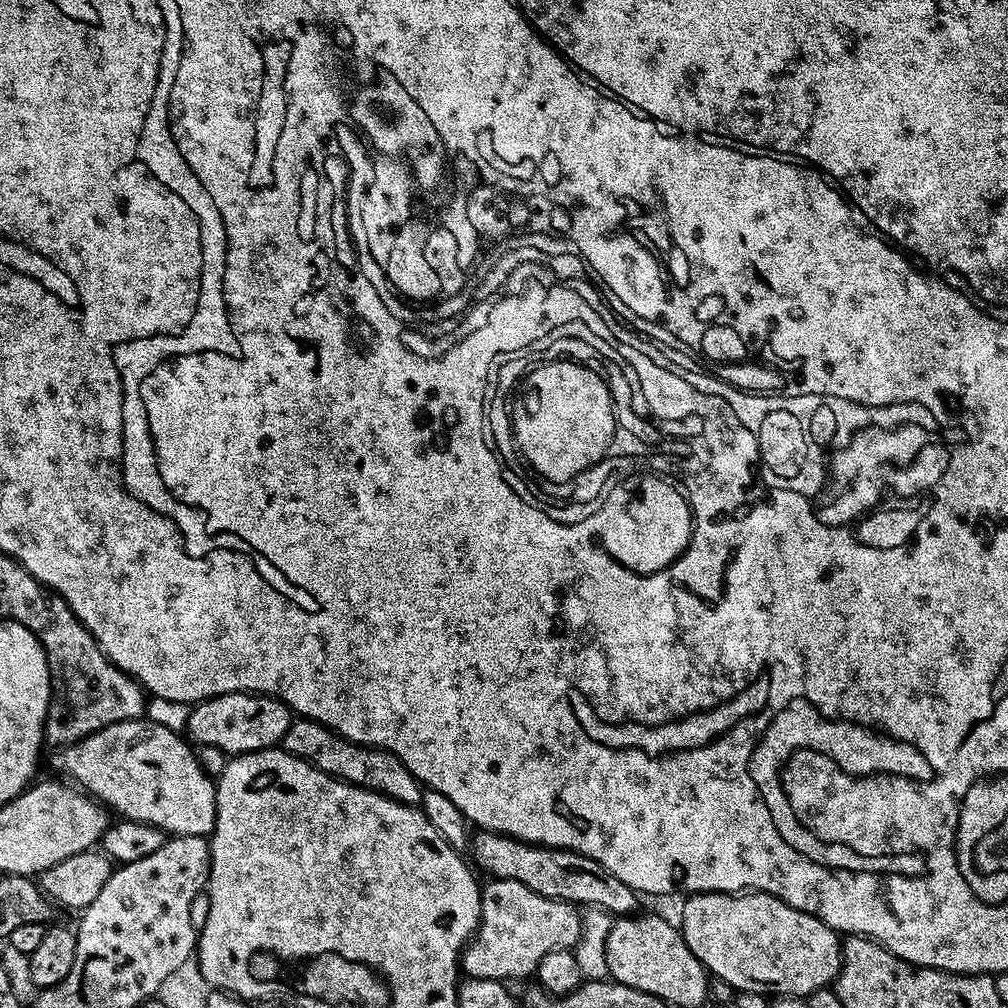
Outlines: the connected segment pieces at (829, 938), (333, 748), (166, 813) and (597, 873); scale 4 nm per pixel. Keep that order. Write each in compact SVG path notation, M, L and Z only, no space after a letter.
M747 890L738 893L730 892L696 892L684 904L684 913L678 919L678 927L684 934L686 946L690 946L690 950L698 957L700 963L711 975L718 978L726 978L726 982L730 982L730 986L734 986L737 992L763 992L769 997L777 996L798 996L807 998L811 992L819 988L827 988L835 981L836 975L840 973L840 950L842 947L841 937L830 926L826 926L818 918L814 918L810 914L806 914L802 910L798 910L794 906L790 906L786 902L782 902L777 896L771 896L765 892L749 892Z
M293 719L290 730L286 730L284 735L282 747L284 751L300 757L307 764L312 764L338 780L356 784L360 788L368 788L371 792L381 792L383 796L389 796L391 800L403 804L419 805L424 793L420 781L414 778L414 774L410 774L410 770L406 770L404 763L394 753L384 748L369 748L347 740L344 736L334 735L331 728L316 720Z
M146 718L139 720L123 720L117 724L106 726L102 730L98 730L94 734L90 734L85 740L78 741L77 744L69 744L63 749L64 752L64 772L71 778L83 791L89 796L100 801L101 804L107 806L117 817L126 820L137 820L138 822L146 822L150 826L158 826L161 830L172 836L202 836L211 837L214 826L216 825L216 785L213 777L208 776L199 764L199 758L194 751L193 745L181 733L174 730L166 730L166 726L158 726L154 722L150 722Z
M495 830L477 832L480 833L471 837L470 852L471 855L476 855L477 862L489 872L489 877L514 879L552 900L567 901L575 906L602 908L617 917L637 911L638 893L626 886L622 878L610 874L610 870L594 862L590 856L584 856L570 848L545 848L543 844L530 844L526 840L517 840L514 836Z

